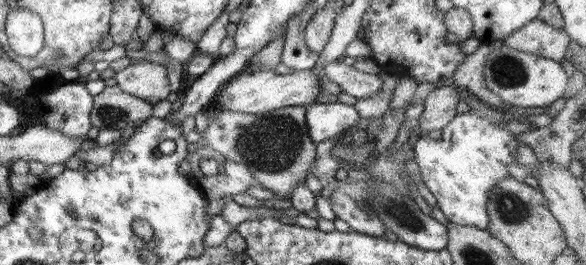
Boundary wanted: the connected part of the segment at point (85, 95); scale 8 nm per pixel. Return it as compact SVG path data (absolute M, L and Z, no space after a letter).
M84 80L66 82L58 89L40 85L33 94L43 103L43 123L50 129L57 129L68 137L87 137L90 131L90 114L93 110L93 95L87 90Z

